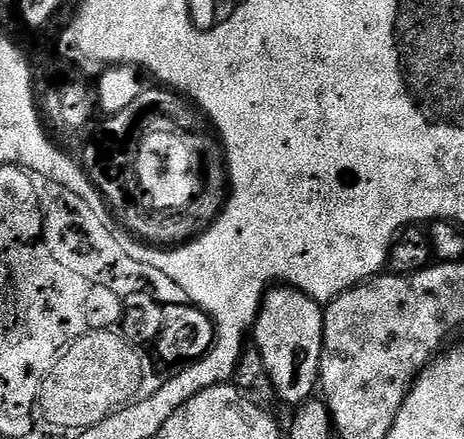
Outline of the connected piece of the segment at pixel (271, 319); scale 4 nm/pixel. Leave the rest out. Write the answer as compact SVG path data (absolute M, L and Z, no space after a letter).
M273 286L260 303L255 332L254 347L261 352L265 373L277 397L291 406L299 406L313 399L320 382L324 341L324 308L321 301L302 294L297 288Z

